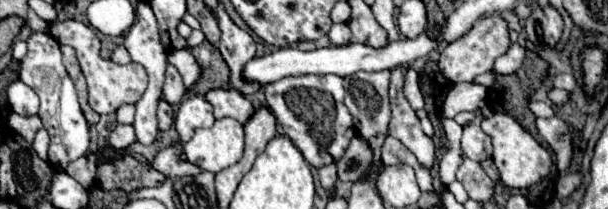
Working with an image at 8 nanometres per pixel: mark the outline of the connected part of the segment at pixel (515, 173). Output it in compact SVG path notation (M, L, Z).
M493 114L491 118L481 122L481 128L493 142L493 162L499 170L501 182L509 188L529 188L545 178L551 170L551 156L525 128L521 128L507 114Z

